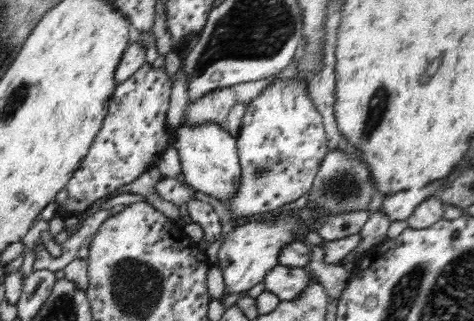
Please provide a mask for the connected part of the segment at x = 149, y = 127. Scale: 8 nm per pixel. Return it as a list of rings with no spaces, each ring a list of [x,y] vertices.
[[[143,64],[126,81],[114,88],[101,126],[86,157],[66,187],[62,187],[55,197],[60,218],[83,213],[94,201],[133,181],[156,165],[159,155],[171,147],[173,131],[167,134],[164,129],[169,95],[168,76],[163,69],[153,70],[150,64]]]

